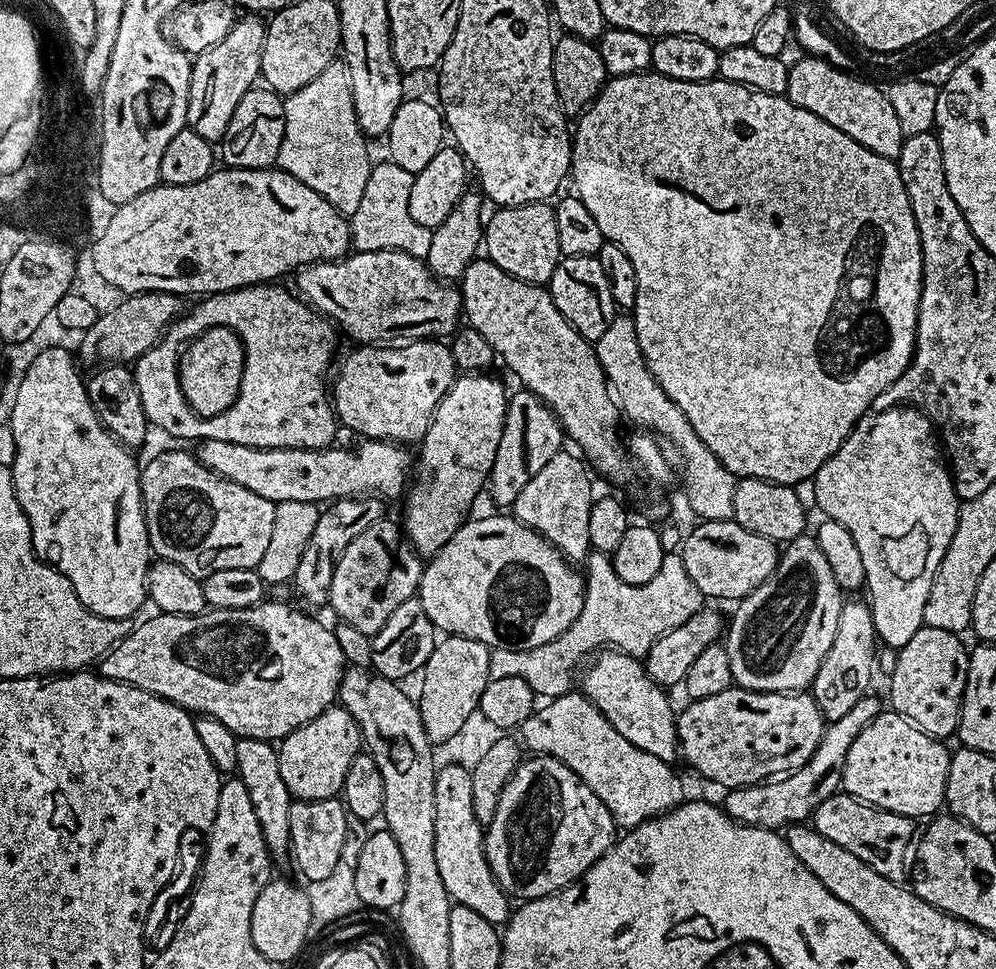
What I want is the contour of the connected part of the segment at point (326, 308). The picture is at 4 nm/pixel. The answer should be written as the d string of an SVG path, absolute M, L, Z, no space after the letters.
M398 250L353 251L338 260L305 264L295 276L295 291L300 299L316 309L320 315L327 316L343 335L345 332L346 335L353 336L355 343L360 346L392 346L397 342L410 340L448 338L456 332L462 320L459 287L437 280L421 257Z

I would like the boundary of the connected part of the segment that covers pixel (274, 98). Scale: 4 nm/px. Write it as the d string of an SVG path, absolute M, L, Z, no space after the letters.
M253 86L242 94L234 118L218 144L218 156L229 168L270 168L276 164L284 133L284 102L279 92L267 86Z

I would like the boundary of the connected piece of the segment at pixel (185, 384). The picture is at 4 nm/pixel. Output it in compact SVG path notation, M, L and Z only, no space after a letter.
M210 324L196 334L178 340L178 344L174 346L174 352L180 348L186 348L188 352L186 358L182 358L182 370L178 374L179 391L182 396L190 396L187 407L201 418L217 416L218 410L224 412L232 405L242 372L242 356L236 338L230 334L230 330L218 330L218 326L220 324Z

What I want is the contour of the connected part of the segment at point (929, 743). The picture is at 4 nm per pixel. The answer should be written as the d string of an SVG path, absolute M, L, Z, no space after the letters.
M882 710L873 720L854 738L850 746L850 754L846 754L846 766L842 781L843 791L865 800L874 808L881 808L894 814L911 816L913 818L932 818L945 807L946 778L948 777L949 749L944 749L939 739L927 736L917 728L911 720L891 710Z

